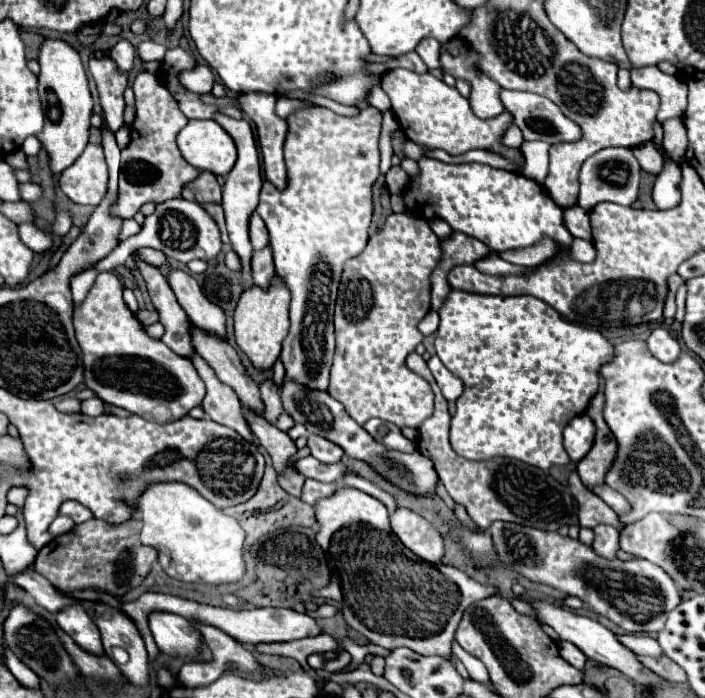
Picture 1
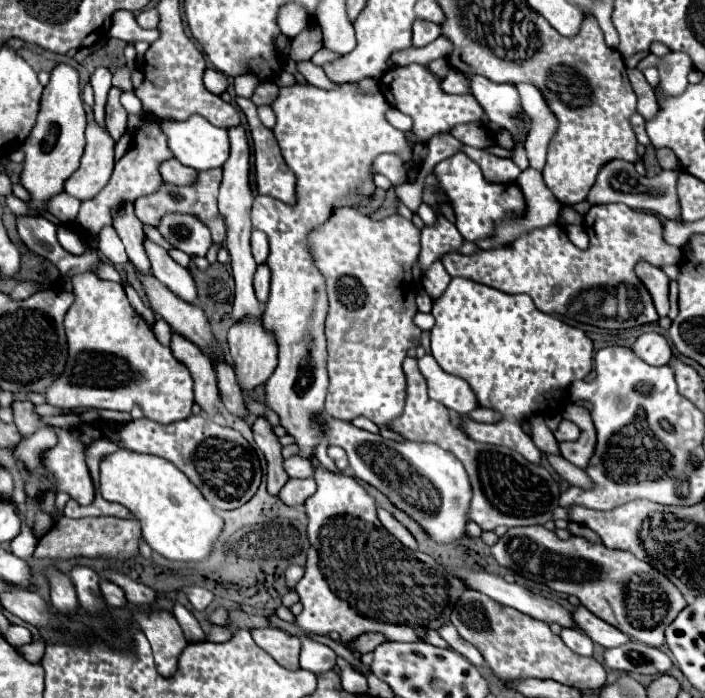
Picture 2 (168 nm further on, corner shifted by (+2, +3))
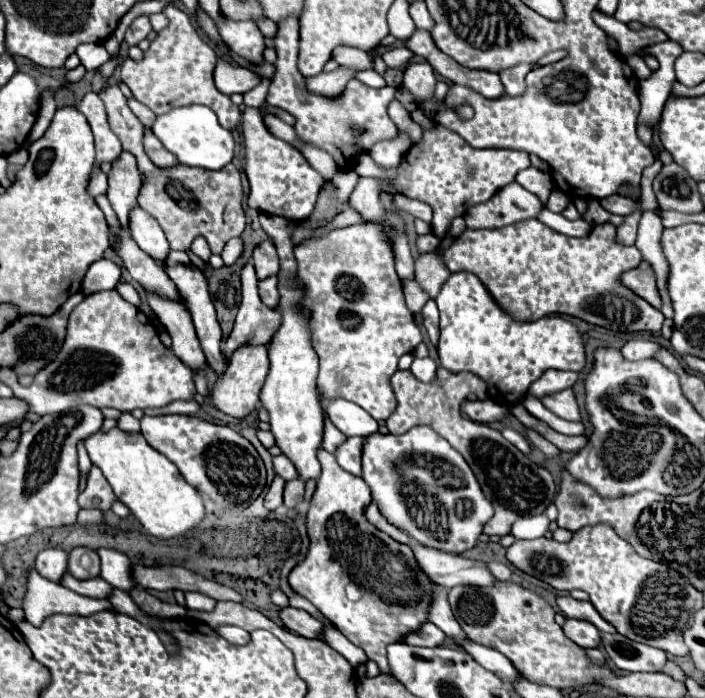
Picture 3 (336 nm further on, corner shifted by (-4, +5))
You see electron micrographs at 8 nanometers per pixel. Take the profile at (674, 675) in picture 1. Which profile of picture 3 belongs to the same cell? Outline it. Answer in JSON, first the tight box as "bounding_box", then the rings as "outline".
{"bounding_box":[602,634,666,672],"outline":[[[602,634],[602,646],[610,660],[626,672],[660,672],[666,664],[666,652],[636,644],[620,634]]]}

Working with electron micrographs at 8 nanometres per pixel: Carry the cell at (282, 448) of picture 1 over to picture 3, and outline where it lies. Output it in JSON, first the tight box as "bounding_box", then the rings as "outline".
{"bounding_box":[164,250,228,374],"outline":[[[170,250],[168,256],[166,256],[164,270],[166,270],[168,278],[174,282],[180,300],[184,302],[186,310],[188,310],[190,316],[192,316],[192,322],[194,322],[198,340],[200,340],[200,344],[202,344],[206,362],[208,362],[218,374],[222,374],[222,370],[226,368],[228,362],[226,362],[224,354],[222,354],[222,350],[220,350],[222,332],[220,332],[220,326],[218,326],[218,320],[216,320],[216,310],[214,310],[214,304],[212,304],[212,300],[210,300],[210,294],[208,294],[208,282],[206,282],[206,278],[204,278],[204,274],[190,262],[190,258],[188,258],[186,252],[172,252],[172,250]]]}

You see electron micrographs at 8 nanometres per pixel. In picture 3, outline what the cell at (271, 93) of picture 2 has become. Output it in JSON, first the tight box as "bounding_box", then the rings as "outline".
{"bounding_box":[214,58,260,96],"outline":[[[218,58],[216,70],[214,70],[214,82],[216,82],[216,88],[220,92],[230,96],[230,94],[246,94],[246,92],[250,92],[254,86],[258,86],[260,78],[250,68],[236,66],[226,58]]]}

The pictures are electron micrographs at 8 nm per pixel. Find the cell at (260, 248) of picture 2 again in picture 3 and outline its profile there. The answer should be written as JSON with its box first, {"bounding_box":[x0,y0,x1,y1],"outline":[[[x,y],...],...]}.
{"bounding_box":[252,242,280,280],"outline":[[[262,242],[260,246],[256,246],[254,254],[252,254],[252,264],[256,268],[258,280],[264,280],[268,276],[276,276],[280,270],[280,264],[278,264],[278,254],[276,254],[274,244]]]}

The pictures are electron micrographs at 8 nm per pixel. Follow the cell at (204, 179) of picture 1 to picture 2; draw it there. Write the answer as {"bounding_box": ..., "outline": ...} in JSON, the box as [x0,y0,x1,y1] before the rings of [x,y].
{"bounding_box":[160,158,198,186],"outline":[[[174,158],[172,160],[166,160],[160,166],[160,174],[162,174],[164,182],[174,184],[174,186],[190,186],[198,178],[198,170],[186,168],[186,166],[178,164],[178,160],[174,160]]]}

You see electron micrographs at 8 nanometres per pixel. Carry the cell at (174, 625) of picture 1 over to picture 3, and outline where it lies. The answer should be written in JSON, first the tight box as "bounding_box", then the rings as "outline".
{"bounding_box":[96,548,134,590],"outline":[[[98,548],[96,550],[100,556],[100,576],[114,588],[120,590],[132,590],[134,578],[132,578],[132,564],[124,552],[112,550],[112,548]]]}

